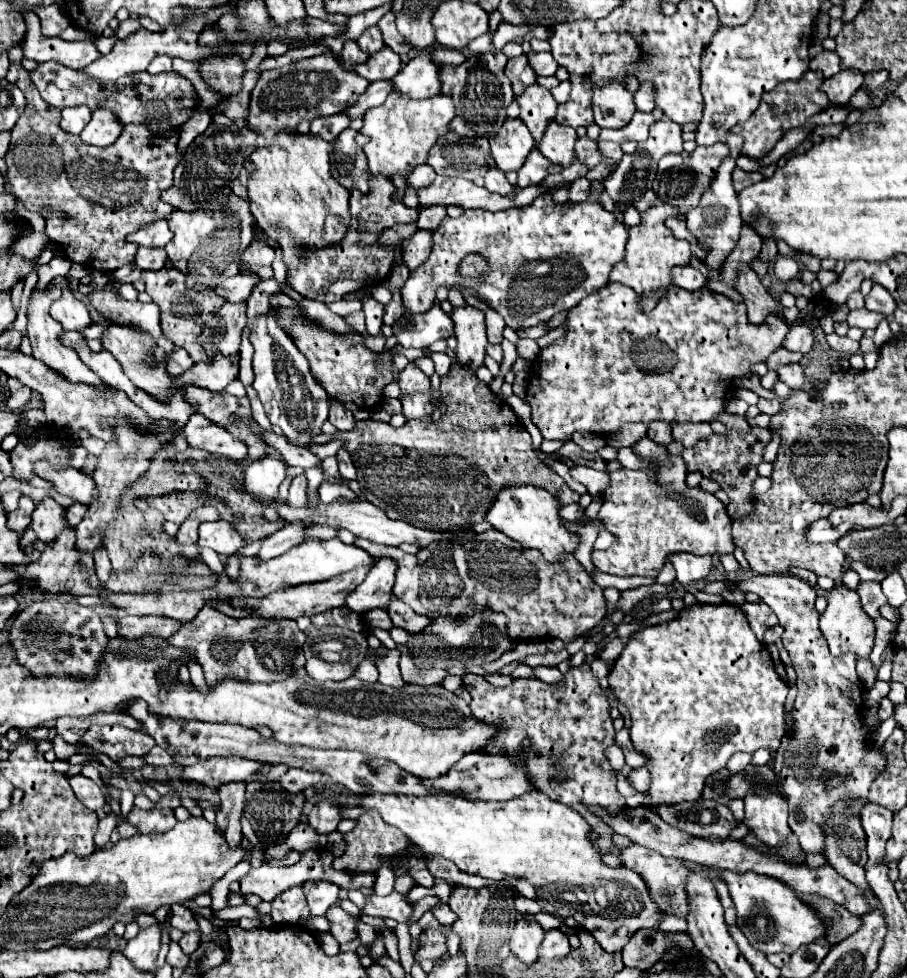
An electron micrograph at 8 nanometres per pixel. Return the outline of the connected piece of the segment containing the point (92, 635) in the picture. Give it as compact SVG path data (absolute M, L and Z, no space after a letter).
M60 593L32 603L30 611L20 613L14 619L10 643L16 649L18 661L32 669L32 673L72 673L72 677L84 677L84 673L96 669L96 657L100 657L108 637L92 607L82 607L68 593Z

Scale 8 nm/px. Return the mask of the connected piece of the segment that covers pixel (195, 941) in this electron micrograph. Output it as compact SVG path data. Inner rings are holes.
M198 932L184 933L181 940L178 942L183 952L191 955L198 949L201 943L201 935Z

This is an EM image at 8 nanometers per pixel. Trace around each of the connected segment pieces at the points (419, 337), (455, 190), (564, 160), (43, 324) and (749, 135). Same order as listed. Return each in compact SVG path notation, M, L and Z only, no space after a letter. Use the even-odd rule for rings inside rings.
M434 305L428 313L422 313L420 323L414 325L404 321L404 329L395 336L402 347L424 349L438 339L448 339L452 335L452 329L452 319L442 311L440 305Z
M436 177L434 183L422 191L418 191L420 205L458 205L462 209L508 209L514 201L514 197L494 195L486 187L478 187L468 179L452 179L452 177Z
M548 121L548 127L542 139L536 143L536 147L552 163L560 163L562 167L568 167L576 157L572 143L576 143L576 131L572 127L564 127L558 125L556 121Z
M46 285L44 289L34 289L32 291L32 299L27 307L27 336L32 346L32 355L40 361L44 361L46 365L50 365L52 369L56 369L58 373L64 373L64 377L68 377L68 381L84 381L90 385L100 385L102 379L96 377L96 373L92 373L76 355L76 351L72 347L62 345L60 335L64 333L62 325L54 320L50 313L50 305L52 301L58 301L62 297L62 287L60 285Z
M800 79L800 81L780 83L776 89L772 89L770 93L766 93L762 97L762 103L756 109L756 113L748 121L732 127L732 133L738 133L738 135L744 137L742 153L748 155L748 157L752 157L752 159L762 159L784 137L786 131L790 131L792 127L804 125L808 117L812 117L818 111L824 111L830 105L828 97L824 95L824 91L813 90L808 87L808 83L804 79Z

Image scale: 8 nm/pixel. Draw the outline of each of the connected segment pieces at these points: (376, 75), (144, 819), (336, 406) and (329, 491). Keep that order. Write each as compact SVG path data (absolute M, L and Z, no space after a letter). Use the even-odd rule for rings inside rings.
M384 47L378 53L374 53L364 65L356 65L354 71L368 81L378 81L392 79L400 71L400 65L402 65L400 57L390 47Z
M134 807L134 813L130 813L128 817L134 819L134 825L138 825L138 829L146 829L146 833L164 833L168 829L172 829L172 825L176 825L176 817L172 809L150 809L150 811L142 811Z
M332 401L330 403L330 417L328 417L328 421L338 431L350 431L350 429L354 429L354 423L356 423L352 413L348 409L344 409L344 405L340 401Z
M324 482L319 490L319 497L324 503L331 503L336 500L339 496L345 497L350 501L354 501L357 494L354 493L347 485L329 484Z

